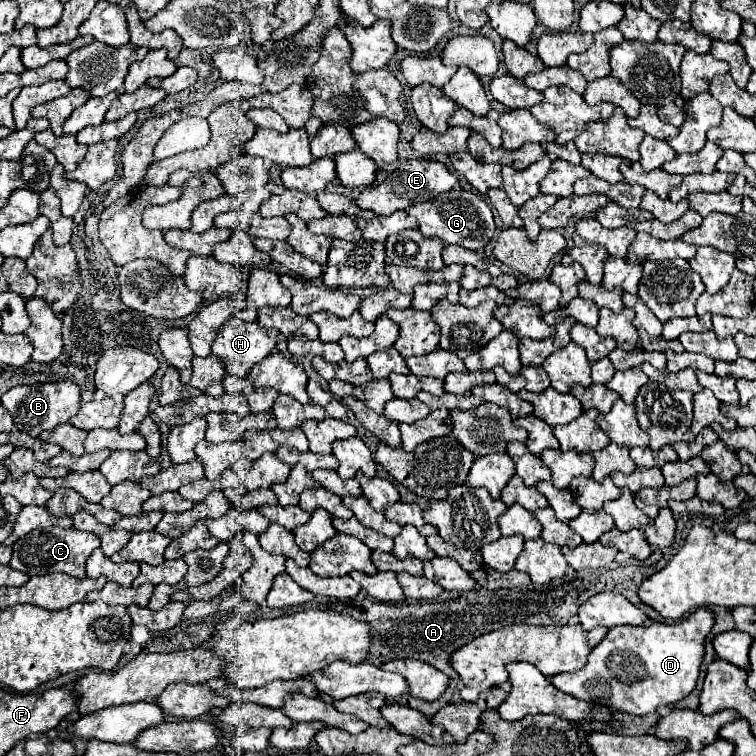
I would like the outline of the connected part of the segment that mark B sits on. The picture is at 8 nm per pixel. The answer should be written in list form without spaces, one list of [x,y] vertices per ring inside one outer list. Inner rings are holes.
[[[53,382],[53,384],[33,384],[17,386],[1,396],[1,406],[13,416],[15,426],[29,434],[39,436],[43,430],[55,430],[59,424],[69,422],[69,418],[79,410],[79,388],[73,382]]]

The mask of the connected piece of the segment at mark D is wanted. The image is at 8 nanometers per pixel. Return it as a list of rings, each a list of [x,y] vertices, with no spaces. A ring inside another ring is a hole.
[[[699,608],[687,620],[675,624],[651,622],[647,626],[611,628],[581,670],[557,674],[551,684],[589,704],[603,704],[637,716],[651,714],[661,706],[685,700],[693,692],[705,656],[705,638],[713,626],[715,614],[709,608]]]

